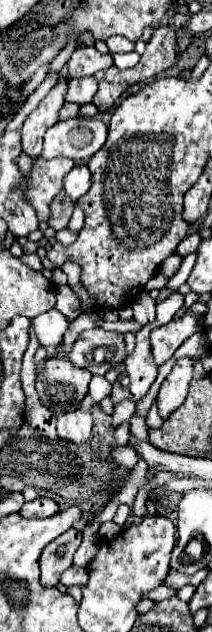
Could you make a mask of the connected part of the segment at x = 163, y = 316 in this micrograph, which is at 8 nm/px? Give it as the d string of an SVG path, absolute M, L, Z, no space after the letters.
M179 291L171 293L165 301L161 301L161 303L157 305L157 319L155 319L155 323L145 325L145 331L151 331L151 329L157 327L157 325L165 325L165 323L169 323L169 321L173 319L175 311L177 311L181 305L183 305L183 295L181 295Z

